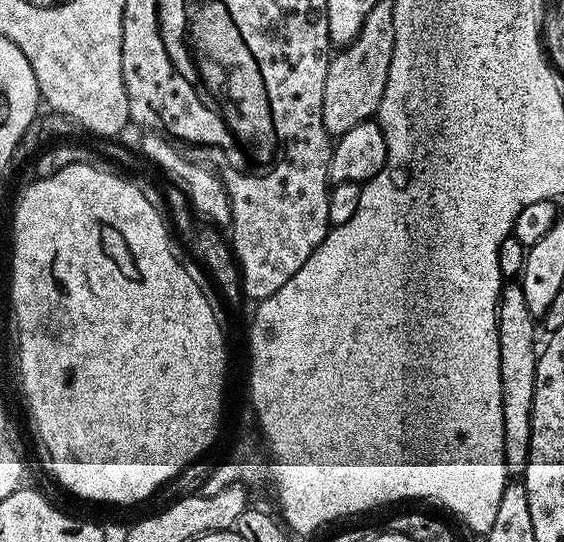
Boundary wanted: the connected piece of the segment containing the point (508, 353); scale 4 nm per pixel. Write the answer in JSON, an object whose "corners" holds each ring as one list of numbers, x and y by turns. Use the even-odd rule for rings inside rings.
{"corners":[[504,282,497,305,497,345,501,345,501,421,505,421,505,465,511,477,522,476,529,461,533,393,539,360,535,327,537,331,537,317,529,313,522,282]]}

